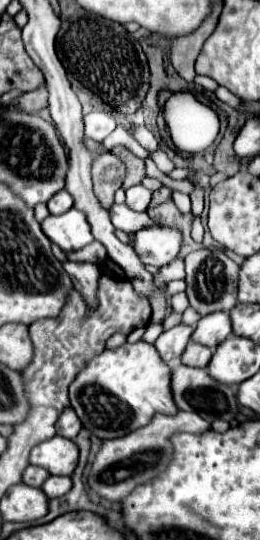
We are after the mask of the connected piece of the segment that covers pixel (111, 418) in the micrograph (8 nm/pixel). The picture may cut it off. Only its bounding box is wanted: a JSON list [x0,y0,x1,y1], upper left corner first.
[69,341,175,439]

